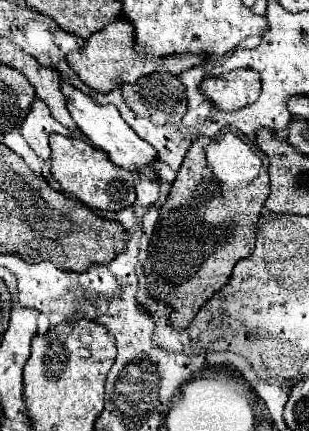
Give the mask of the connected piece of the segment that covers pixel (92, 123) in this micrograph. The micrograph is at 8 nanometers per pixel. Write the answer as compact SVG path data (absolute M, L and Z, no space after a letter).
M62 83L62 91L66 95L66 103L68 103L68 111L72 115L72 119L76 121L76 125L80 127L80 131L90 139L90 143L102 151L106 151L108 159L126 169L126 171L136 171L136 173L142 173L146 175L150 181L156 181L156 183L162 183L160 181L160 175L150 167L154 161L156 161L156 149L150 147L144 139L140 139L130 127L128 123L120 117L118 109L114 105L98 105L92 101L90 95L74 89L72 85L68 83Z

